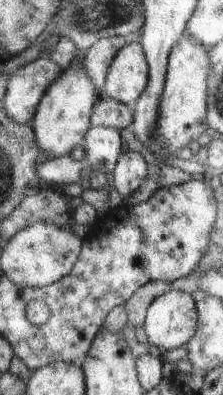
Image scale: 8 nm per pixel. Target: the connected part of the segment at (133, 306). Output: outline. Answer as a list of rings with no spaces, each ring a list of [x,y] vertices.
[[[151,281],[139,289],[125,305],[129,311],[128,325],[134,328],[144,326],[151,305],[173,289],[172,284],[167,281]]]

